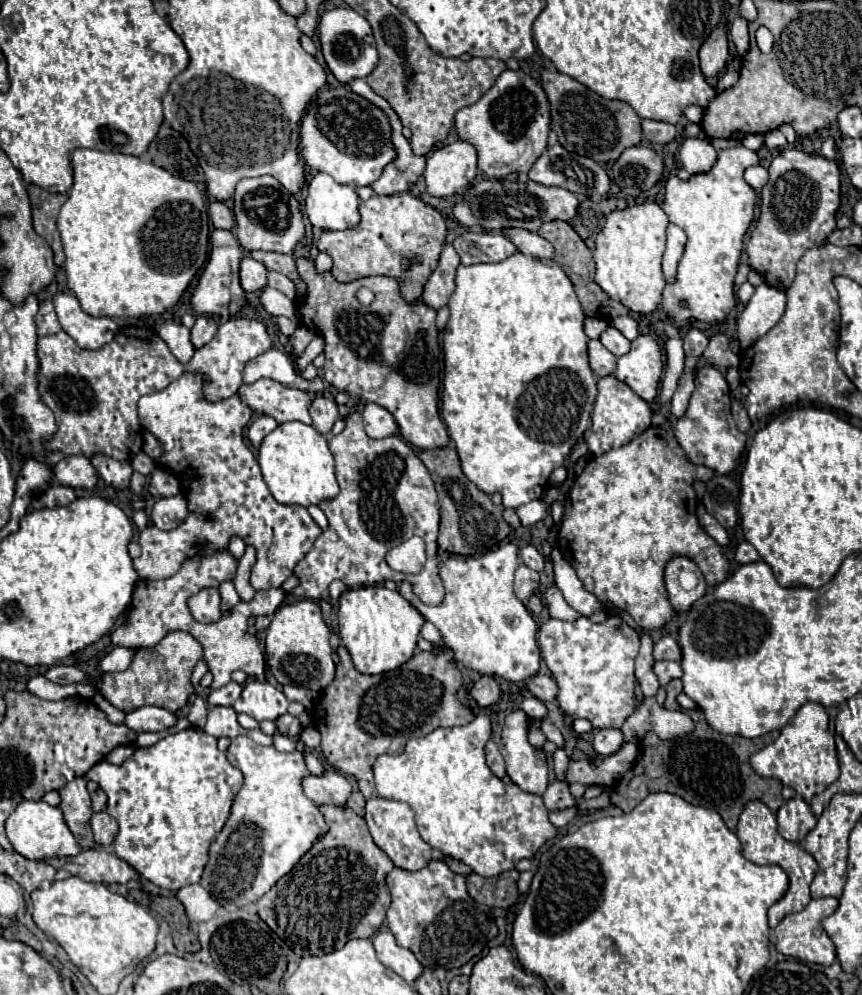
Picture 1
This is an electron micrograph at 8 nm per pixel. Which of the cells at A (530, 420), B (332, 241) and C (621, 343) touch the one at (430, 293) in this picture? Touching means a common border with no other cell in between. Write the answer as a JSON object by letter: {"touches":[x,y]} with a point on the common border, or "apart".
{"A":{"touches":[454,282]},"B":{"touches":[433,268]},"C":"apart"}

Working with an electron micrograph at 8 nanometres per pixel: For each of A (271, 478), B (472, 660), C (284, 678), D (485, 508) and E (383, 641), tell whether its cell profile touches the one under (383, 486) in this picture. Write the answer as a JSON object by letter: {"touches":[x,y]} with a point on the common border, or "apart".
{"A":{"touches":[334,473]},"B":{"touches":[418,595]},"C":{"touches":[305,598]},"D":{"touches":[436,496]},"E":{"touches":[364,585]}}

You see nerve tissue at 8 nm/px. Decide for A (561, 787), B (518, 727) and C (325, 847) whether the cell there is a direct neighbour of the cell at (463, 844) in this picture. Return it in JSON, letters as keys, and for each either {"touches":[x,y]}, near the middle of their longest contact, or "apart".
{"A":{"touches":[544,803]},"B":{"touches":[521,788]},"C":"apart"}

